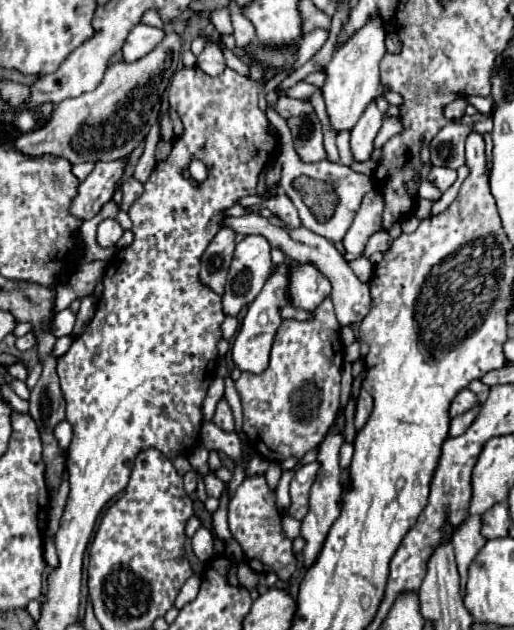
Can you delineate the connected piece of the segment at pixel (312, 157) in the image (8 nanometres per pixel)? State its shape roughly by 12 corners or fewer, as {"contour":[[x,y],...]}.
{"contour":[[291,116],[295,150],[305,162],[325,160],[323,128],[313,116]]}

